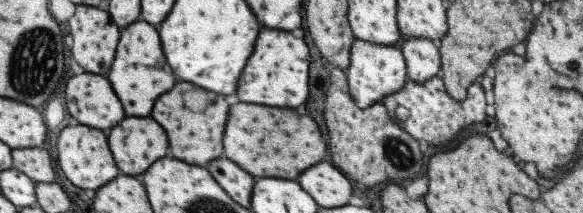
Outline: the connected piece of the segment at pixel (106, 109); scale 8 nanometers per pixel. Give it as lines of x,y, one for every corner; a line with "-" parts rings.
79,74
69,78
63,96
69,116
83,126
103,130
125,118
117,96
101,76

